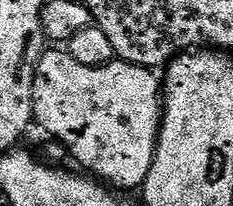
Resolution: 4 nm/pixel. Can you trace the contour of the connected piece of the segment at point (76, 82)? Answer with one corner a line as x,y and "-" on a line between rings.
46,50
35,73
33,117
36,126
41,126
50,135
50,140
60,143
68,158
73,158
78,163
78,168
104,181
110,188
140,188
153,164
153,155
157,151
157,135
161,132
163,83
158,76
156,79
153,75
156,74
150,68
134,63
114,61
104,63
101,67
92,67
79,65
79,61
75,61
68,50

